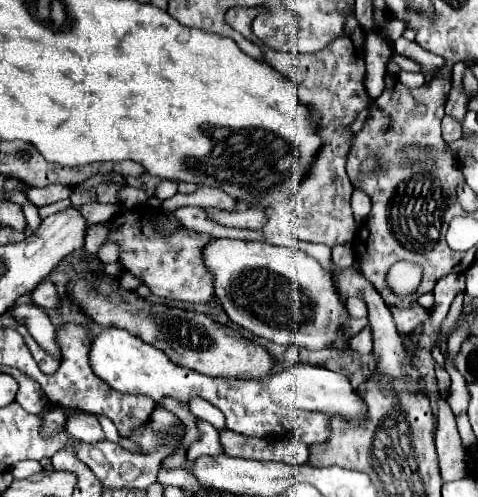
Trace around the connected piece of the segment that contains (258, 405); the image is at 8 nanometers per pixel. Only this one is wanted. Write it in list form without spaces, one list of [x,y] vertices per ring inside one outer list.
[[[104,328],[100,334],[94,334],[90,340],[88,360],[92,372],[120,392],[146,394],[154,398],[154,402],[160,402],[164,396],[174,396],[182,404],[188,404],[192,396],[200,396],[212,402],[216,408],[220,408],[226,416],[226,426],[238,434],[258,438],[290,434],[298,436],[308,446],[324,442],[328,438],[330,416],[320,412],[290,410],[272,402],[264,380],[224,380],[210,378],[188,368],[180,368],[174,362],[170,362],[164,352],[120,328]]]

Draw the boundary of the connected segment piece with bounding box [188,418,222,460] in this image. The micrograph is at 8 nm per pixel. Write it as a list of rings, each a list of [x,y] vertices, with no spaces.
[[[196,418],[196,420],[198,420],[200,438],[188,448],[188,460],[196,460],[202,454],[212,454],[212,456],[222,454],[222,448],[218,442],[218,430],[202,418]]]

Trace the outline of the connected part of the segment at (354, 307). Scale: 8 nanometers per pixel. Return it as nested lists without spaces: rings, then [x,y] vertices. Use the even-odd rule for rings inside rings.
[[[348,298],[348,300],[346,300],[346,310],[348,310],[348,314],[350,314],[352,318],[364,318],[364,316],[368,314],[362,298]]]

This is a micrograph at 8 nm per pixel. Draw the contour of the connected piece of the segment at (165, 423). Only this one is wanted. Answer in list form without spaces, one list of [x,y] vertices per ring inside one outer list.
[[[156,406],[154,412],[152,412],[152,416],[150,416],[150,426],[152,426],[156,432],[164,432],[164,434],[168,434],[170,428],[172,428],[176,422],[178,422],[178,418],[176,418],[172,412],[164,410],[162,406]]]

